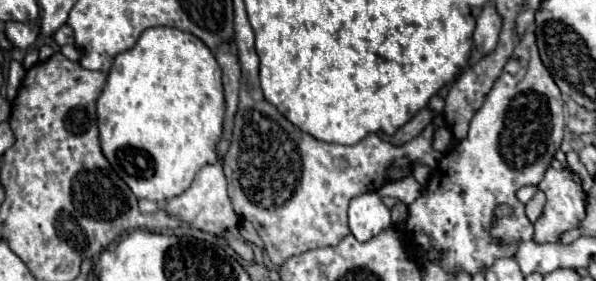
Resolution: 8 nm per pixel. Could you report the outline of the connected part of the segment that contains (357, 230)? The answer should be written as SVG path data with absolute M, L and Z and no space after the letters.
M363 193L349 203L349 229L357 241L369 241L385 227L391 227L391 215L377 193Z

